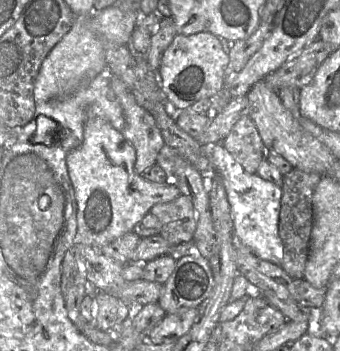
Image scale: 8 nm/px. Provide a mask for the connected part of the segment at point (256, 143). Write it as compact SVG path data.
M243 115L223 140L223 146L250 174L257 173L259 164L267 158L268 148L249 115Z

